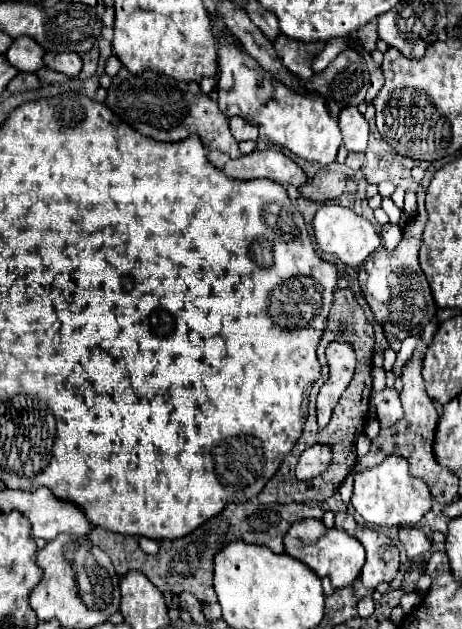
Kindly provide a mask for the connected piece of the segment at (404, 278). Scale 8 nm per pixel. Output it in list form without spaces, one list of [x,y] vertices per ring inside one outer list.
[[[421,184],[417,190],[417,214],[409,218],[407,228],[403,230],[403,240],[393,250],[375,250],[367,262],[359,268],[359,286],[363,298],[371,306],[375,320],[383,326],[385,338],[389,344],[403,342],[407,336],[419,336],[425,324],[437,314],[437,304],[431,296],[431,288],[427,284],[425,274],[419,268],[419,248],[423,244],[423,228],[427,224],[427,210],[425,210],[425,186]]]

